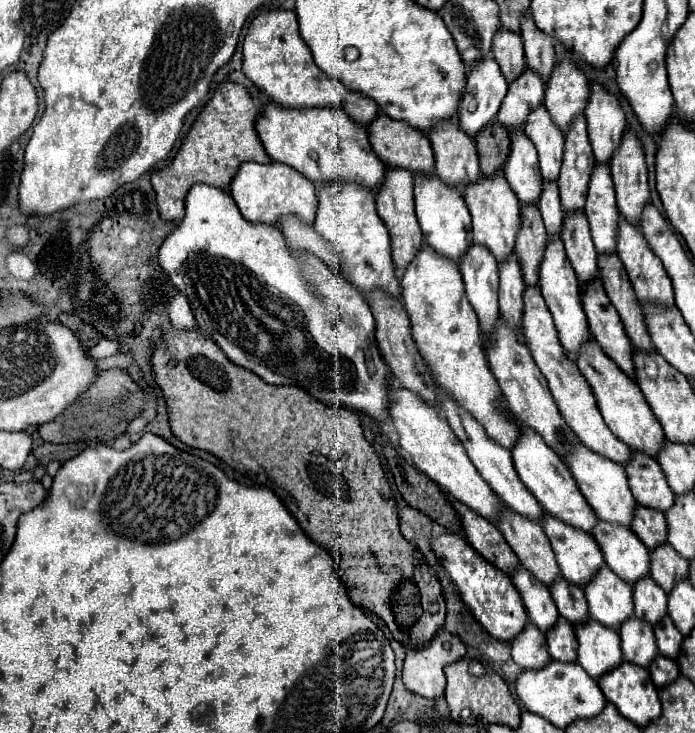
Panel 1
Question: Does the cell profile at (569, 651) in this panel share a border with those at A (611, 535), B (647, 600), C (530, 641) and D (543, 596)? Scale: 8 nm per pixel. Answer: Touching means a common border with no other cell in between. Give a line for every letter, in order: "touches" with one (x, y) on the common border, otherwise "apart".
A: apart
B: apart
C: touches (547, 647)
D: touches (554, 627)

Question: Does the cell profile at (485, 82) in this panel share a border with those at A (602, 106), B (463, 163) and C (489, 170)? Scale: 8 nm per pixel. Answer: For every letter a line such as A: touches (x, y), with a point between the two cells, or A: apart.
A: apart
B: touches (464, 131)
C: touches (484, 127)

